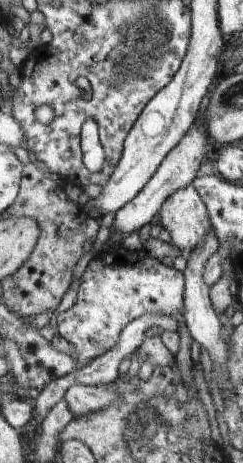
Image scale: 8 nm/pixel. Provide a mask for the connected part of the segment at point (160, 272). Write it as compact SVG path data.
M114 246L100 252L89 261L85 272L80 278L76 303L67 311L58 314L55 320L58 332L67 342L74 346L72 354L81 366L86 366L91 360L113 349L120 340L122 331L138 317L148 313L162 313L166 316L176 316L185 311L185 274L171 266L162 264L158 256L150 256L145 250L130 252L129 248Z

